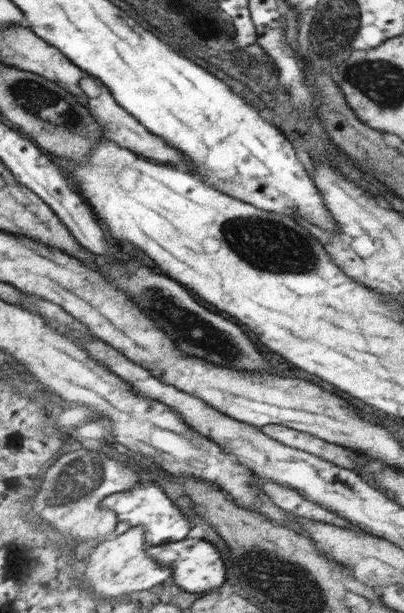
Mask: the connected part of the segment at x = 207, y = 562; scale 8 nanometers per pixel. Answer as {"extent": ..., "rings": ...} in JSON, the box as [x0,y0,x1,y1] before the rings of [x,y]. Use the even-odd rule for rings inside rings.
{"extent":[145,537,226,594],"rings":[[[186,537],[170,544],[147,546],[145,551],[148,556],[152,557],[152,560],[173,570],[173,581],[184,592],[206,594],[218,590],[226,582],[226,567],[220,558],[220,551],[216,545],[206,540]]]}

